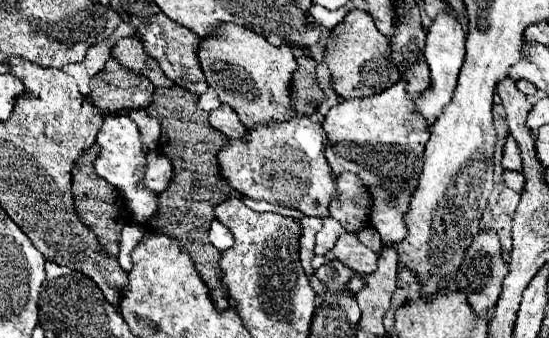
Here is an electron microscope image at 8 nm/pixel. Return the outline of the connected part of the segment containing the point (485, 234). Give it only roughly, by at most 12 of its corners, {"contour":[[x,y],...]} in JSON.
{"contour":[[480,231],[456,287],[476,315],[492,313],[510,267],[496,233]]}

